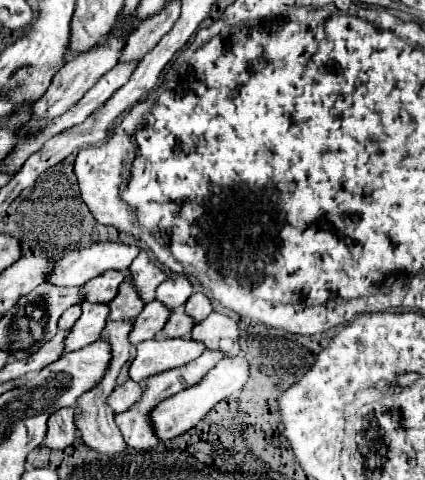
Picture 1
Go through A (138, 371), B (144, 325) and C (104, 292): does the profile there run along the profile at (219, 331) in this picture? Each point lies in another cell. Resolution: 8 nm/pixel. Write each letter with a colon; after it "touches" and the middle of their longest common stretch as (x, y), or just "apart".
A: touches (197, 341)
B: apart
C: apart

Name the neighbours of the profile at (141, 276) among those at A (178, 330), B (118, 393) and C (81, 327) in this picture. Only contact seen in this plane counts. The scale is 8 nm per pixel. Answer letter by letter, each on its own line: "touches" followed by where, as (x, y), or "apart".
A: apart
B: apart
C: apart

